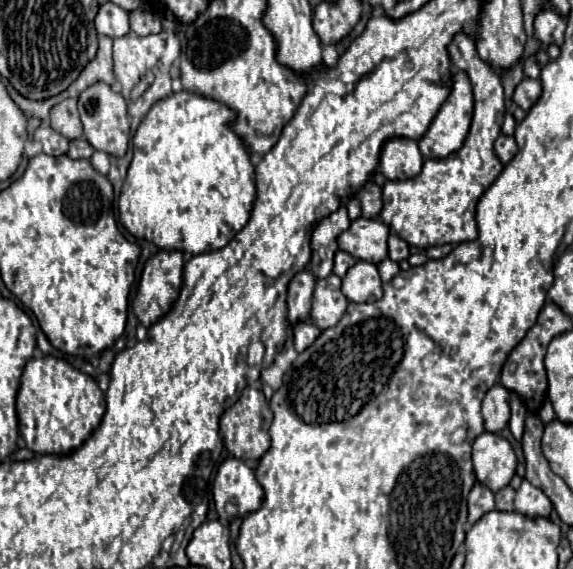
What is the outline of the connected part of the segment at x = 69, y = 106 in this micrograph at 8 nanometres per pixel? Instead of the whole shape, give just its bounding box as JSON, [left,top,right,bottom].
[50,98,82,140]

